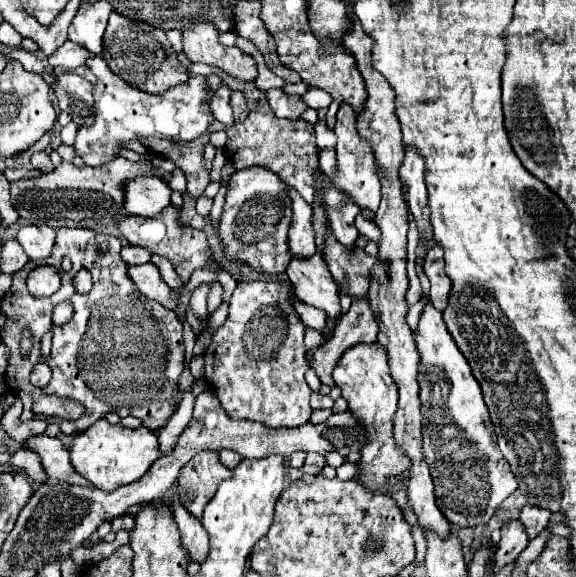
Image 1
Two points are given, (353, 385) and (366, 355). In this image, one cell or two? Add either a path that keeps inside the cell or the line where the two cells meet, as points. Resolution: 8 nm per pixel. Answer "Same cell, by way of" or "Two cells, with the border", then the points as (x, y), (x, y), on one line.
Same cell, by way of (370, 376)

